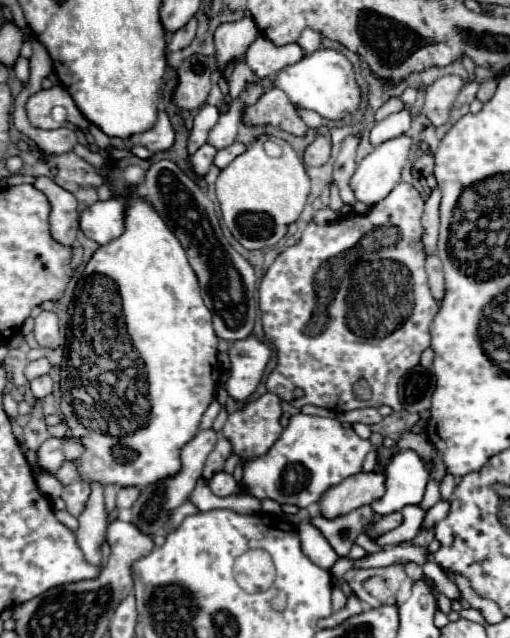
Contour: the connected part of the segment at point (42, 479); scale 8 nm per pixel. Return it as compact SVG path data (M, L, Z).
M28 451L28 463L32 465L32 471L34 471L34 475L36 475L36 481L38 481L40 489L44 489L44 493L48 493L50 499L60 497L60 493L62 493L62 483L58 481L58 477L56 477L54 473L48 473L48 471L44 471L44 469L38 465L36 451Z

